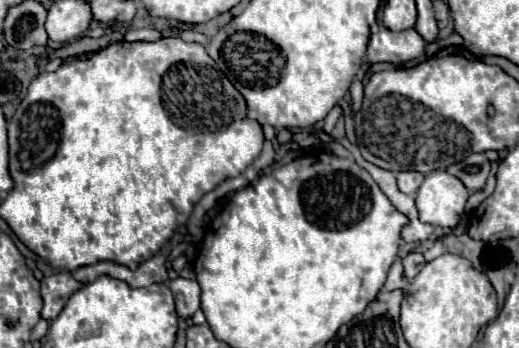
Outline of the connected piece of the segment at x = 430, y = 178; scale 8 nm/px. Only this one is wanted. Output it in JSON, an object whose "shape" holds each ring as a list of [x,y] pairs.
{"shape":[[[446,171],[428,173],[416,193],[420,221],[438,227],[456,227],[466,201],[468,189]]]}

